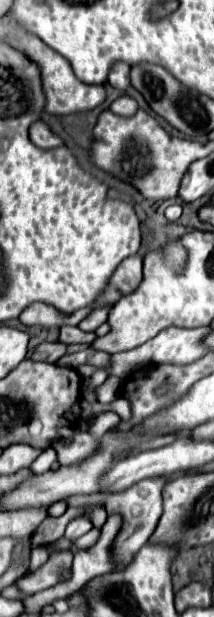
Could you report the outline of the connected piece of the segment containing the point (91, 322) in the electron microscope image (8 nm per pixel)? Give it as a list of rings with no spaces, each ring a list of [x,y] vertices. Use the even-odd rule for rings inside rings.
[[[100,306],[100,308],[94,308],[80,324],[78,324],[78,328],[80,330],[84,330],[84,332],[94,332],[94,328],[98,328],[100,324],[104,324],[106,322],[106,318],[108,318],[108,312],[110,310],[110,306]]]

